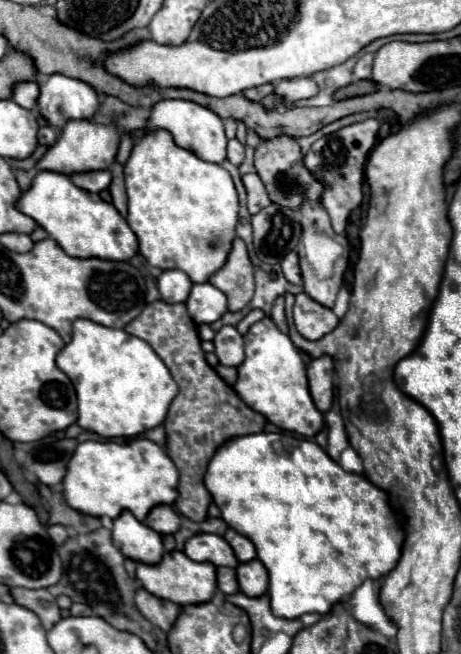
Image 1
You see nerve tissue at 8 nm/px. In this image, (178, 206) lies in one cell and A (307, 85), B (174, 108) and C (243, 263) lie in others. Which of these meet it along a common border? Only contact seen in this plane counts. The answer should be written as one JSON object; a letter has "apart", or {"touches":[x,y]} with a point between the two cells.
{"A":"apart","B":{"touches":[182,147]},"C":{"touches":[225,260]}}

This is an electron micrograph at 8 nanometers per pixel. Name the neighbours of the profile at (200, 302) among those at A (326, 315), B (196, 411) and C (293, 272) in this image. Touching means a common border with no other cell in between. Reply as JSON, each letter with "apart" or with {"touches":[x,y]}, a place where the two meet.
{"A":"apart","B":{"touches":[189,314]},"C":"apart"}

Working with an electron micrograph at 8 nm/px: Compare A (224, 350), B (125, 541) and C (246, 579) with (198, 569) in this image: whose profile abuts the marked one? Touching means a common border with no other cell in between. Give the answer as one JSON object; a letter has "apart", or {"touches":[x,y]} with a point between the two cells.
{"A":"apart","B":{"touches":[152,563]},"C":"apart"}

